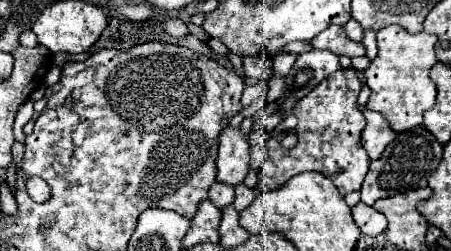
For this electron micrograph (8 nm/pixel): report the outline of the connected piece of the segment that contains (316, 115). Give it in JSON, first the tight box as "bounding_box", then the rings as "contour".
{"bounding_box":[260,69,370,195],"contour":[[[338,69],[332,77],[324,79],[308,97],[302,97],[296,103],[292,113],[298,117],[296,137],[298,145],[294,149],[284,149],[278,137],[268,139],[266,161],[260,167],[260,189],[274,191],[280,189],[288,179],[302,171],[318,171],[332,179],[342,195],[358,191],[364,175],[368,173],[370,159],[362,149],[360,131],[366,125],[366,119],[356,103],[360,93],[360,79],[352,69]]]}

